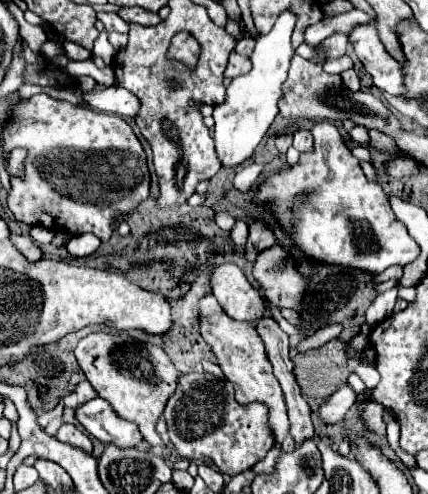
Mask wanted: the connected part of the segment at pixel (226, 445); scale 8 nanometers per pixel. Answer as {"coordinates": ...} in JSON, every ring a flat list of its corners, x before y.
{"coordinates":[[206,372,184,374,178,382,176,394,164,408,170,442,176,454,186,460,210,462,228,476,236,476,252,468,270,450,274,434,267,414,268,409,262,403,243,406,236,402,230,382]]}

